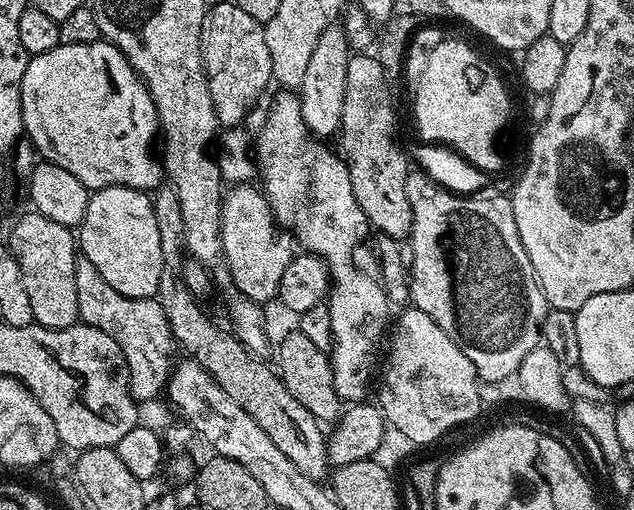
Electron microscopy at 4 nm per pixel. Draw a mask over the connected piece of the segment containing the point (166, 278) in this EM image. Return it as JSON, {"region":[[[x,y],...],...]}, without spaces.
{"region":[[[160,187],[153,193],[153,215],[157,215],[157,231],[161,234],[161,283],[157,300],[165,311],[165,319],[169,319],[169,327],[173,331],[176,342],[181,346],[188,358],[196,361],[212,381],[216,381],[273,439],[273,447],[284,453],[285,459],[297,467],[297,471],[309,475],[309,479],[322,482],[328,476],[329,464],[327,456],[327,438],[324,426],[293,395],[289,395],[289,387],[279,378],[278,372],[271,369],[256,354],[244,349],[234,332],[214,325],[207,318],[194,293],[185,287],[183,282],[183,263],[185,260],[185,219],[181,216],[181,199],[177,199],[177,191],[173,187]]]}

